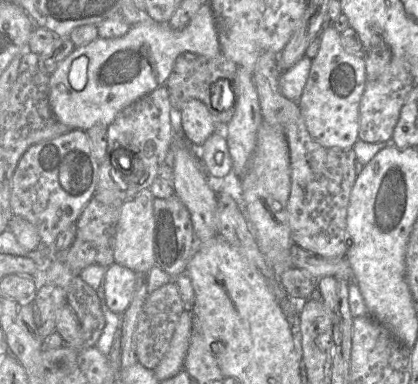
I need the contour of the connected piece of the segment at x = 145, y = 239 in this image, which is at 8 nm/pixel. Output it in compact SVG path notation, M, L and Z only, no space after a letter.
M147 188L134 199L125 201L120 210L120 216L114 237L114 262L133 270L135 273L149 273L155 266L155 218L153 201L155 197Z

